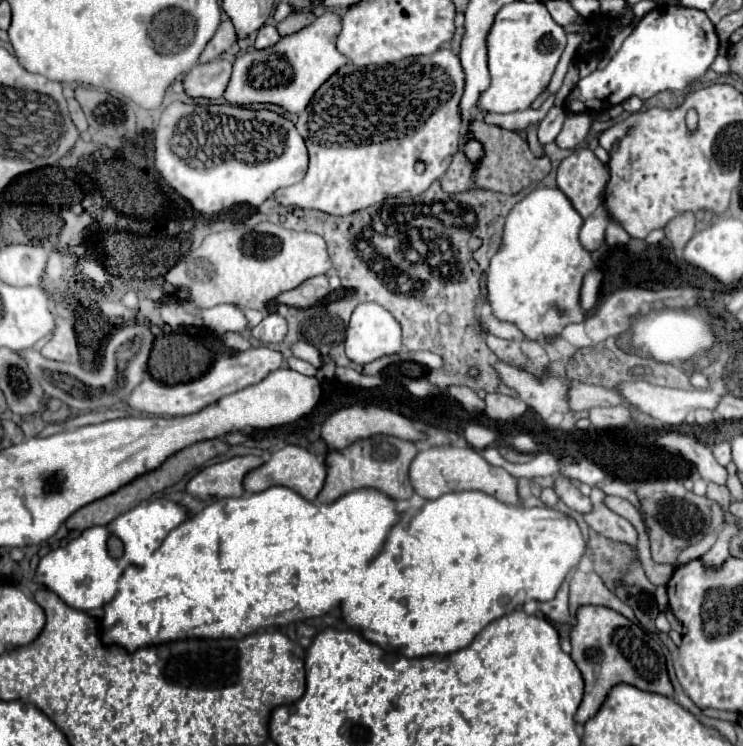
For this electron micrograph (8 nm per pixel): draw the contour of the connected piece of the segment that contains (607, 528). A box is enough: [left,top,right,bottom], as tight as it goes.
[584,489,638,549]

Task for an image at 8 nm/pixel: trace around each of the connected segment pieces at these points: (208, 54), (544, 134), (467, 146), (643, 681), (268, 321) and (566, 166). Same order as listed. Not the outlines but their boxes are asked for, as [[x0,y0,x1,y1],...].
[[200,17,236,63],[538,107,566,143],[462,129,484,165],[570,607,674,723],[250,313,288,345],[556,149,608,219]]

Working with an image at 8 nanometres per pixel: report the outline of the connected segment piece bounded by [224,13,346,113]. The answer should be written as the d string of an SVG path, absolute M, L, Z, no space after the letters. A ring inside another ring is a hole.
M324 13L312 25L294 35L282 37L276 45L268 49L254 49L238 55L234 61L232 79L224 93L226 101L238 107L272 103L280 105L288 113L302 113L318 87L346 63L346 57L336 51L336 37L340 29L340 17L334 13Z

